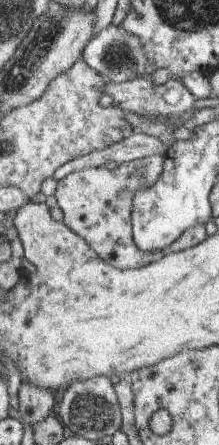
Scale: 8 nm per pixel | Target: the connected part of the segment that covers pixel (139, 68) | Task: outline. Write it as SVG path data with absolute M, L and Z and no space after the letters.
M111 23L107 28L98 32L95 38L85 47L83 57L87 64L96 70L109 83L129 82L130 80L147 75L148 56L142 40L131 31L124 29L121 23Z

